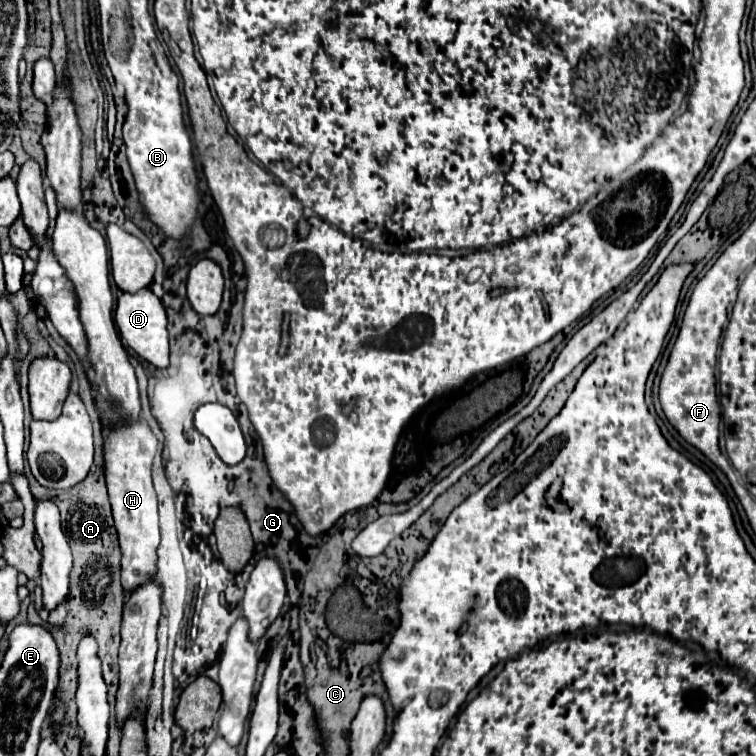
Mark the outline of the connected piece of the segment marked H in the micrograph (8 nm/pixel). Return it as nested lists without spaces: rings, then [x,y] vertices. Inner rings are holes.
[[[138,419],[130,421],[130,425],[120,425],[120,429],[110,429],[104,433],[104,469],[106,469],[106,485],[112,503],[112,515],[118,531],[120,551],[122,551],[122,589],[124,597],[128,597],[138,585],[150,583],[156,577],[158,563],[158,507],[156,493],[150,477],[152,459],[156,453],[156,437],[150,427]]]

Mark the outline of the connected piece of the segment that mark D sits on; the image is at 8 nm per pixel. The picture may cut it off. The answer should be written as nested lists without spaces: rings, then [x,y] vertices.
[[[142,289],[138,293],[122,293],[118,297],[114,323],[120,331],[120,337],[126,341],[128,347],[132,347],[142,359],[152,363],[158,369],[168,367],[168,319],[162,301],[148,289]]]

